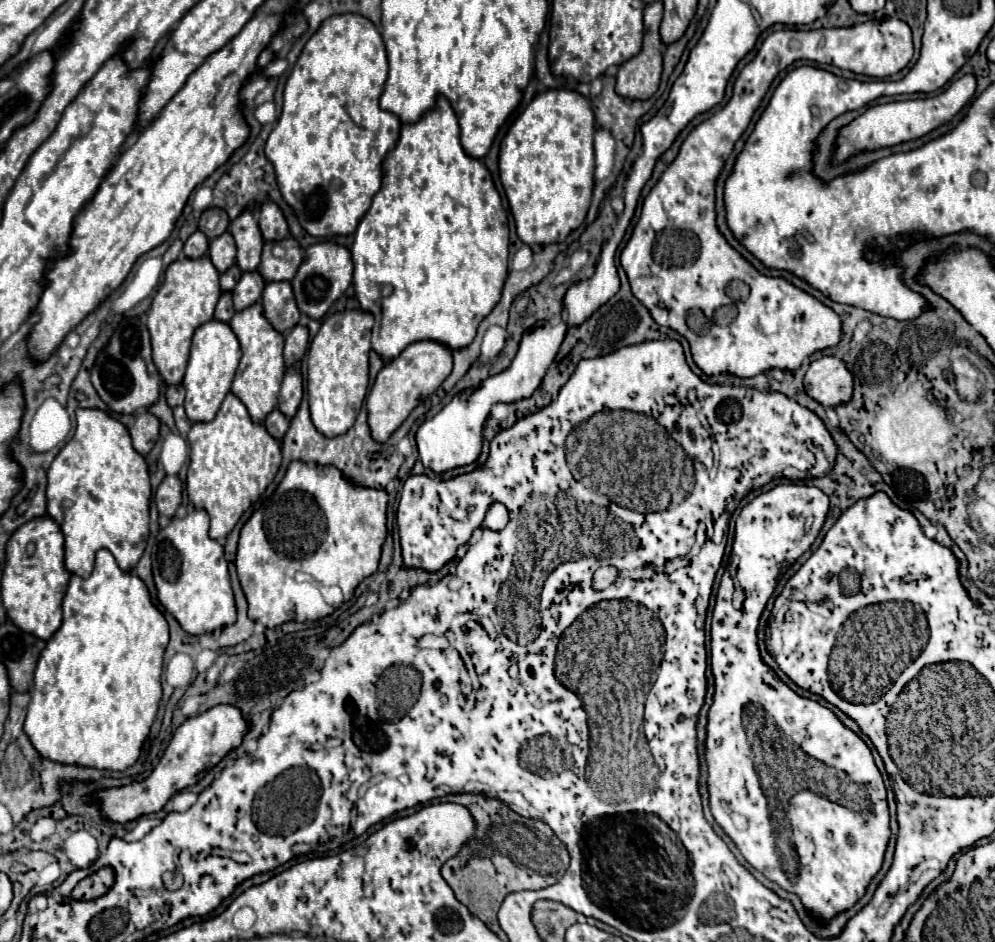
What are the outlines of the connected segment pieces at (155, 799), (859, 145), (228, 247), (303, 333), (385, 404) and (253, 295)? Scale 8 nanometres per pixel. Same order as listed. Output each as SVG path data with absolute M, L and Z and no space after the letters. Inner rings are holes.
M216 705L200 715L188 717L172 735L172 741L166 747L160 763L146 781L132 783L120 789L98 791L96 797L102 803L102 813L110 821L126 823L142 815L160 811L176 791L196 785L214 765L218 765L232 749L236 749L248 731L250 723L244 719L242 711L234 705Z
M964 75L952 85L942 91L936 97L926 97L926 99L910 99L910 101L898 101L898 103L886 103L886 105L876 105L870 107L864 115L854 119L848 127L844 127L838 135L838 149L834 151L834 161L844 161L850 155L858 151L874 151L880 147L892 147L902 141L918 139L938 125L950 121L970 99L974 96L976 89L976 77L974 75Z
M228 231L210 241L208 257L214 263L214 267L218 269L218 273L224 273L228 267L232 267L234 257L236 257L236 245L234 245L234 239Z
M296 325L288 335L286 335L286 345L284 345L284 363L286 367L298 367L296 363L302 361L304 353L308 347L308 329L302 325Z
M418 341L408 345L396 359L388 361L378 373L372 391L366 399L368 409L368 427L372 431L372 439L378 443L386 443L390 435L406 421L410 411L428 395L432 395L440 383L452 371L452 351L436 341Z
M244 273L242 279L238 281L238 285L232 291L232 299L234 299L234 309L242 311L250 305L254 305L260 299L260 291L264 289L264 279L260 277L260 273Z

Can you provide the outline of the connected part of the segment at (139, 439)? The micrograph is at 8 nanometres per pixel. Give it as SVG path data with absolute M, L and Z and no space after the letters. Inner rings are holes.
M140 411L136 415L136 423L134 427L130 427L130 437L132 437L132 445L140 455L148 455L158 439L158 431L160 429L160 421L150 413L150 411Z

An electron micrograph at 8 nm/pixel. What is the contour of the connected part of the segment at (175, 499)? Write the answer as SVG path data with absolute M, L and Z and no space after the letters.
M170 475L162 481L162 485L156 491L156 507L160 515L166 515L168 519L174 517L180 501L182 501L182 483L176 475Z

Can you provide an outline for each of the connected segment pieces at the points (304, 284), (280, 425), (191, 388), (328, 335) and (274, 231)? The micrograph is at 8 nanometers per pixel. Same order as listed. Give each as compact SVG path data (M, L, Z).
M322 241L316 245L310 245L304 251L304 261L292 279L292 289L296 295L296 303L304 315L310 319L322 319L326 311L332 307L332 303L348 289L352 283L352 255L346 247L340 247L332 241Z
M274 409L274 411L266 417L266 421L264 421L266 431L268 431L274 439L278 439L278 441L284 439L284 435L286 435L286 431L288 431L288 425L290 425L290 419L288 419L286 415L282 415L278 409Z
M208 321L196 329L196 333L192 337L188 369L186 369L186 375L182 381L182 385L186 387L184 409L192 423L206 423L216 417L224 397L230 393L240 357L242 357L242 353L240 353L238 339L228 323Z
M342 311L324 319L308 349L308 403L314 427L328 437L344 435L360 413L368 391L368 353L374 317L364 311Z
M266 201L262 207L260 207L260 213L258 213L258 225L260 225L260 231L262 231L262 237L266 241L274 241L274 243L280 243L282 239L288 237L288 223L280 211L280 207L272 201Z

